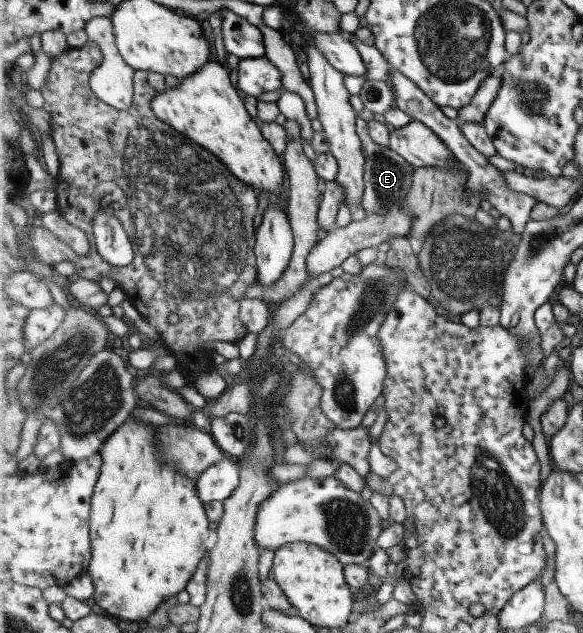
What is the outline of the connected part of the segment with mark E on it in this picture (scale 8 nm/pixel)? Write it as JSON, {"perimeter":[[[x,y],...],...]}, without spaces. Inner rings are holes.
{"perimeter":[[[358,118],[356,132],[362,141],[364,154],[366,155],[365,191],[363,191],[363,197],[361,197],[363,209],[371,215],[386,215],[401,209],[405,198],[409,196],[417,169],[395,150],[375,142],[369,133],[368,122],[365,122],[365,120]]]}

